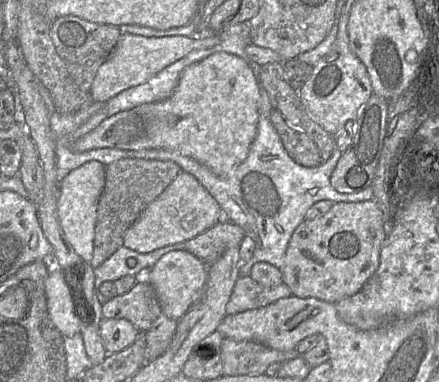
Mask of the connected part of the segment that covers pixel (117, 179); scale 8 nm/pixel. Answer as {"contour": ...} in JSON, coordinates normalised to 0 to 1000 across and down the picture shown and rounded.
{"contour":[[[287,414],[239,435],[239,487],[223,529],[212,673],[203,688],[212,704],[280,644],[287,605],[330,545],[374,503],[410,448],[412,437],[403,427],[355,416]]]}

